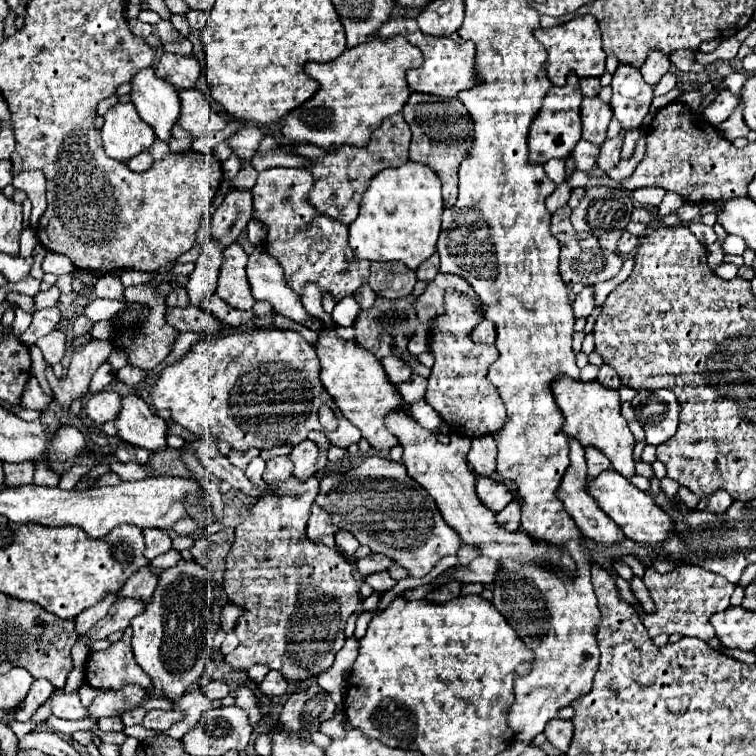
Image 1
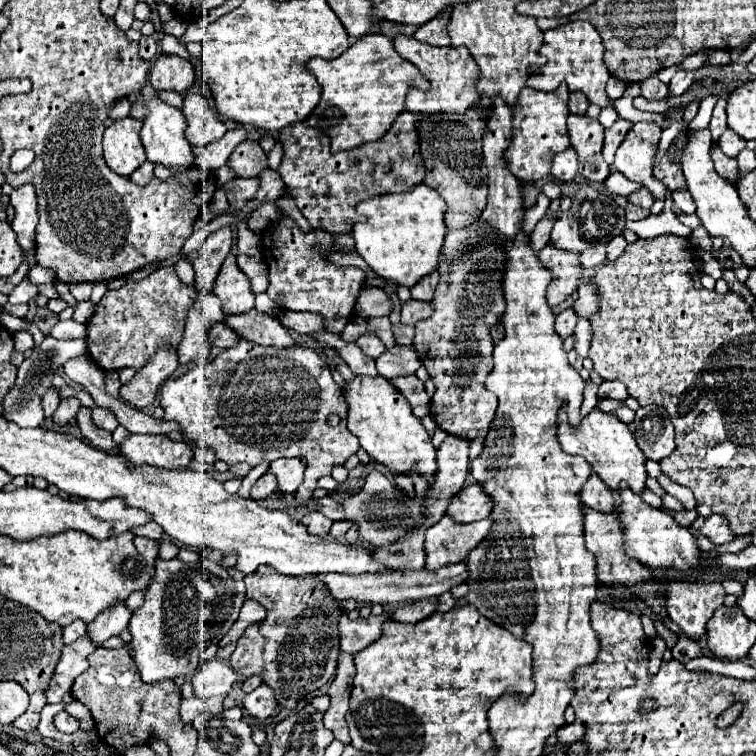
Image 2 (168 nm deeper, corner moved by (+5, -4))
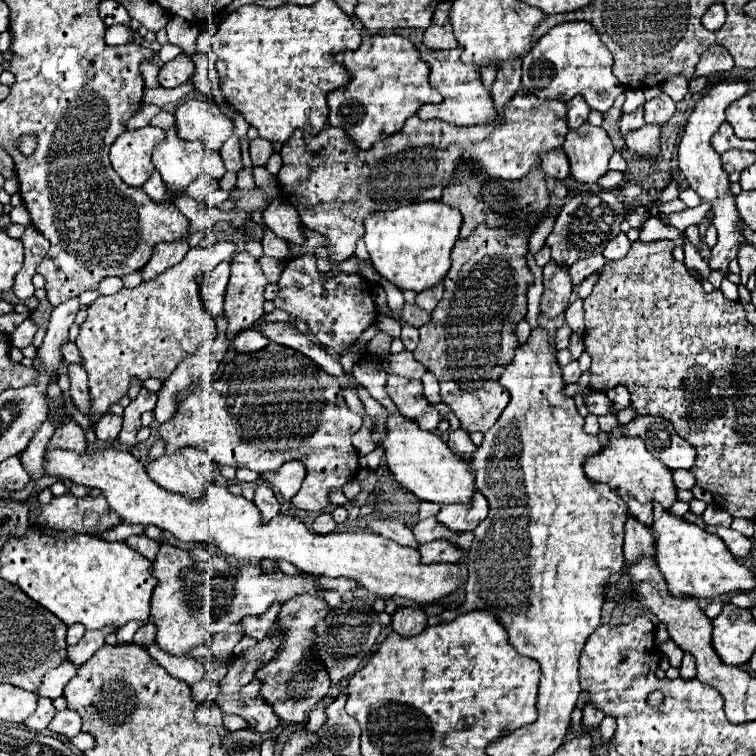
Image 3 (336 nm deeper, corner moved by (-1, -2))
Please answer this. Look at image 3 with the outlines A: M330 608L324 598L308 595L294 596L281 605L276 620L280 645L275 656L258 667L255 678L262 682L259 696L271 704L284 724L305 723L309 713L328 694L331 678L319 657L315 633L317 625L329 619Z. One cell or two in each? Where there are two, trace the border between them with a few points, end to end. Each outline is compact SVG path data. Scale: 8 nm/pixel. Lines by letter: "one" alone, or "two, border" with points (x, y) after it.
A: one

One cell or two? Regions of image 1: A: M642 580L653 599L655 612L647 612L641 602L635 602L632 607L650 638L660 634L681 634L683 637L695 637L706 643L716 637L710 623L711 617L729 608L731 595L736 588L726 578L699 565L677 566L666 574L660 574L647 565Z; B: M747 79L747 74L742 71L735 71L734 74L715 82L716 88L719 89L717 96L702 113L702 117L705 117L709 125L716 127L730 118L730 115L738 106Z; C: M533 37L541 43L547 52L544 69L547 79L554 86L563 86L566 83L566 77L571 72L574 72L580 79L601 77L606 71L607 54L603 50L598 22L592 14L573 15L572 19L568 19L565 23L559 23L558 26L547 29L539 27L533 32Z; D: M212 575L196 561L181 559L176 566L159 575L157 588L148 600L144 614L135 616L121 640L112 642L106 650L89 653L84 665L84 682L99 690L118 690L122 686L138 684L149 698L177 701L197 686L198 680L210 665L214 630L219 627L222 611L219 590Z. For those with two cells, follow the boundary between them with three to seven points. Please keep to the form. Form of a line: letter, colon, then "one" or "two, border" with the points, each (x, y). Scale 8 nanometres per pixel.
A: one
B: two, border (721, 80), (719, 85), (722, 88), (728, 89), (739, 96)
C: one
D: two, border (130, 627), (131, 651), (134, 660), (150, 680), (147, 692)

